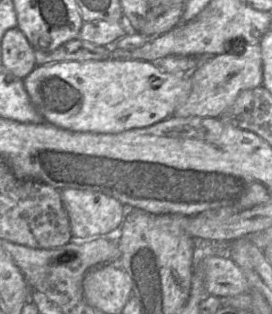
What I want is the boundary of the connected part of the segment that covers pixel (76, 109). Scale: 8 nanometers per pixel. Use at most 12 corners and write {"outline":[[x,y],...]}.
{"outline":[[148,61],[37,65],[47,123],[116,134],[173,116],[190,76]]}

